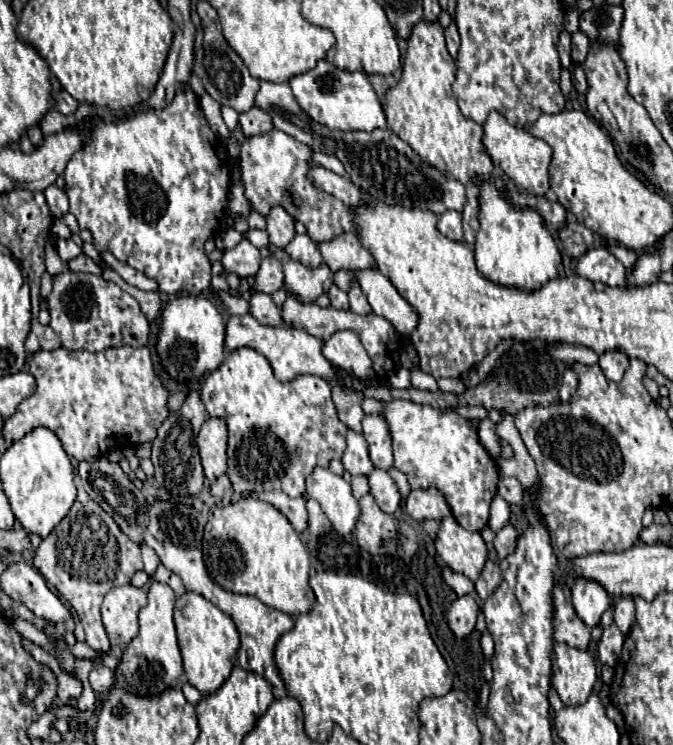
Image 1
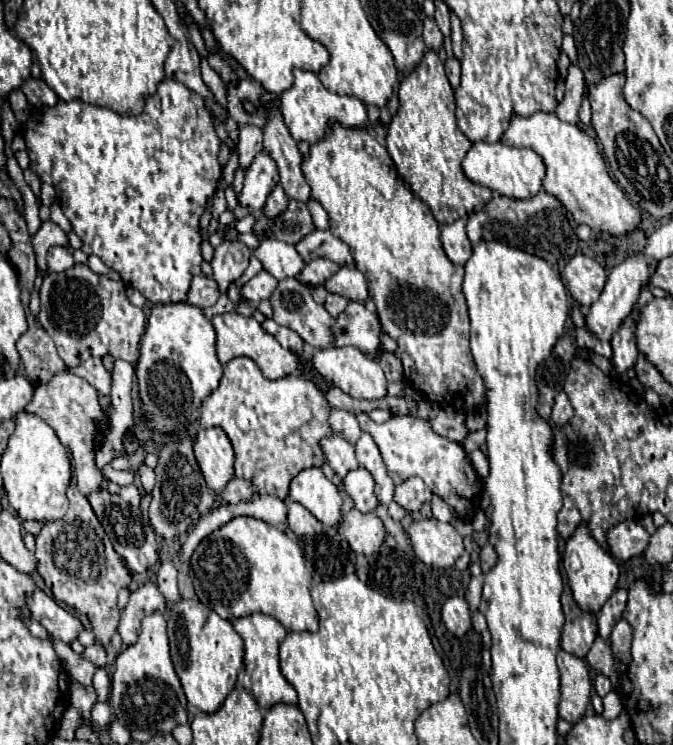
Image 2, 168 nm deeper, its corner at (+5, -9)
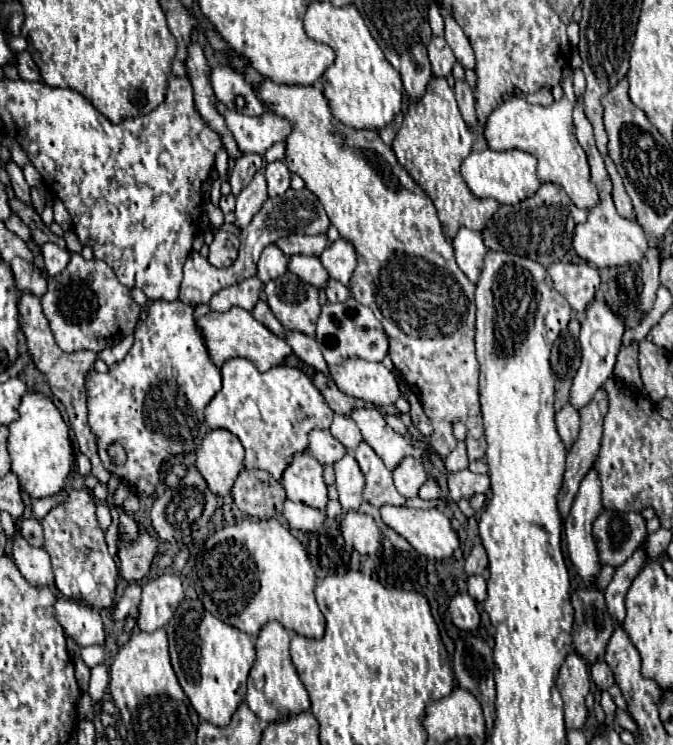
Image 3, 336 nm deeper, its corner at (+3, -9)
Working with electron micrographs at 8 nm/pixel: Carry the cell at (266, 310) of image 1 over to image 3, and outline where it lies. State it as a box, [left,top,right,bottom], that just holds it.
[285,332,329,374]

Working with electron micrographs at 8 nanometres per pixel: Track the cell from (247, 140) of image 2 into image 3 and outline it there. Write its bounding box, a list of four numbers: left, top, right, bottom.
[229,154,263,196]

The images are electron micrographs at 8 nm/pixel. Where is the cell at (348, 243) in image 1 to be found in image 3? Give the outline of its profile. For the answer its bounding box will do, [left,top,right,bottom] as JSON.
[275,234,329,256]

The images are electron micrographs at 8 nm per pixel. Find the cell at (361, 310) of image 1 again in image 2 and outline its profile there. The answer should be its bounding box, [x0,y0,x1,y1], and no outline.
[333,302,381,352]

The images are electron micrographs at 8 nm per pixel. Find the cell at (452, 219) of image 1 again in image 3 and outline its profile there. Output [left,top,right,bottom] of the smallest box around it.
[453,228,487,284]

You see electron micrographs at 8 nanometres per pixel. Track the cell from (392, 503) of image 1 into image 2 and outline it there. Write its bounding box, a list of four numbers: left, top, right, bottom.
[345,468,379,512]

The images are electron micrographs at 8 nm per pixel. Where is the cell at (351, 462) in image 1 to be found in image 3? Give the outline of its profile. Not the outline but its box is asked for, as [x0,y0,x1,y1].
[309,430,347,464]

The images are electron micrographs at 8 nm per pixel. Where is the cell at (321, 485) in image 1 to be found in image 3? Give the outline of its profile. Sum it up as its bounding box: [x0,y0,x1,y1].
[281,452,329,510]

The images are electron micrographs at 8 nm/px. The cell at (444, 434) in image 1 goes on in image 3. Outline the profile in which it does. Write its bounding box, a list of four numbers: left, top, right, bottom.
[351,408,427,470]

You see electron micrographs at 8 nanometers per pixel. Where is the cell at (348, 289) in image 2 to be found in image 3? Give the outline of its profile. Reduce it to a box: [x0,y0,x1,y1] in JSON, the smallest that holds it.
[289,256,327,288]

